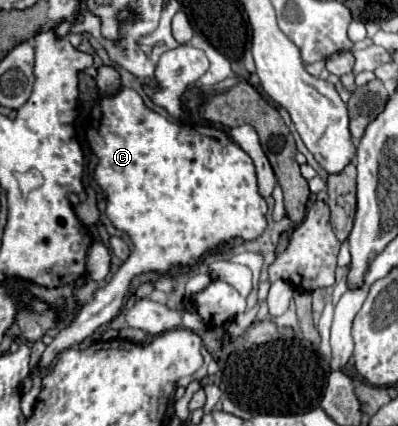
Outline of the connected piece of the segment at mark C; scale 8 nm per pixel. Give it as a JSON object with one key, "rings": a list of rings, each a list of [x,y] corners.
{"rings":[[[120,87],[116,93],[100,97],[92,107],[86,139],[98,157],[94,179],[106,193],[106,215],[118,231],[130,235],[134,249],[124,265],[114,273],[110,283],[100,287],[94,297],[80,307],[76,317],[60,329],[60,333],[42,353],[40,367],[48,367],[60,351],[80,343],[98,327],[110,323],[120,313],[134,275],[148,271],[170,273],[178,267],[192,267],[208,249],[220,247],[222,243],[236,237],[252,241],[266,229],[268,205],[258,193],[254,165],[250,157],[236,143],[232,143],[224,131],[212,125],[168,121],[160,113],[148,109],[134,89]]]}

